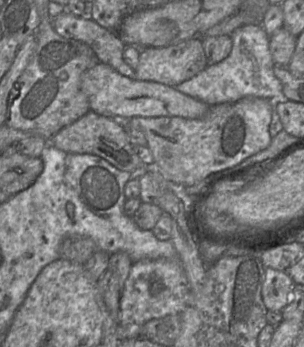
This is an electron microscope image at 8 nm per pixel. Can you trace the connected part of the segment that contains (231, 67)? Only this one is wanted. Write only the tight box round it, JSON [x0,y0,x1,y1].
[175,24,285,137]

